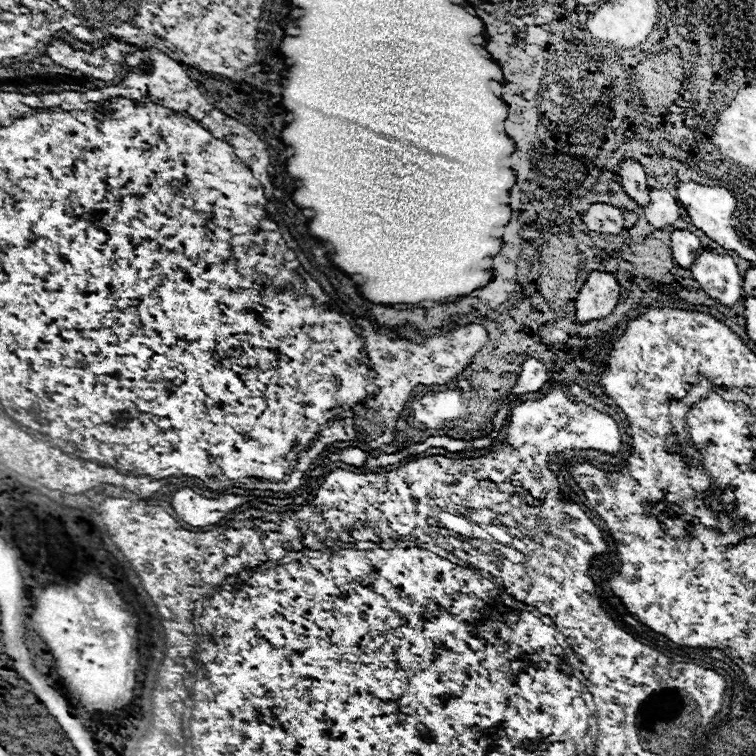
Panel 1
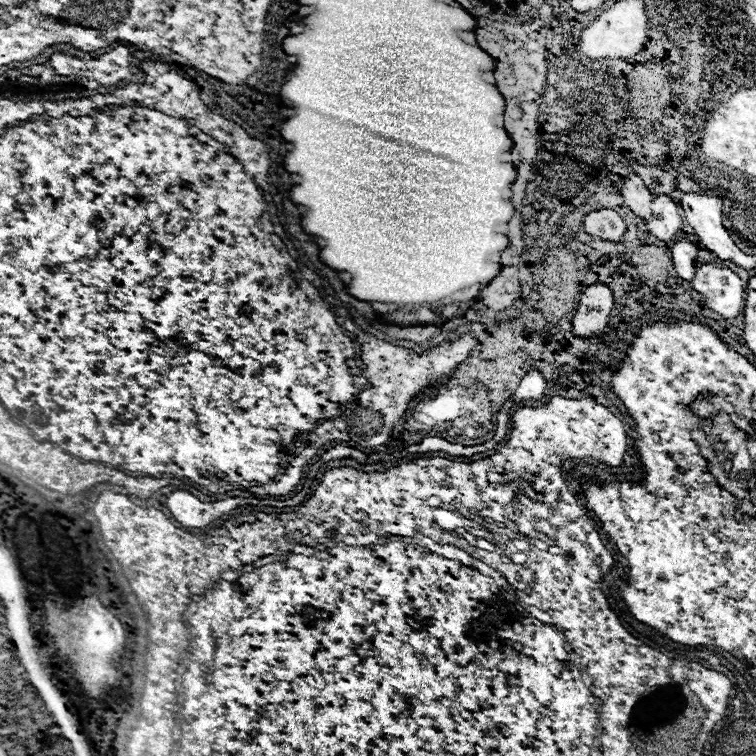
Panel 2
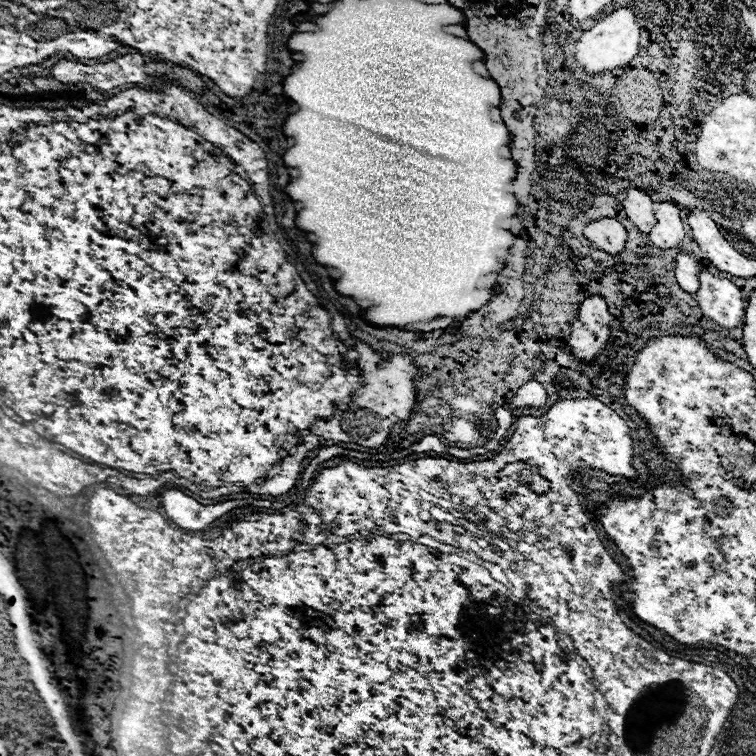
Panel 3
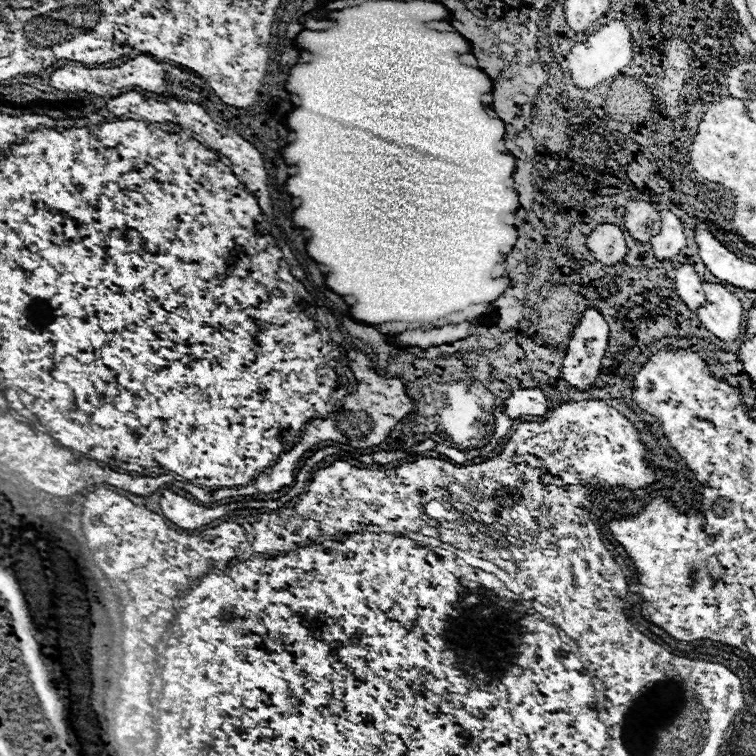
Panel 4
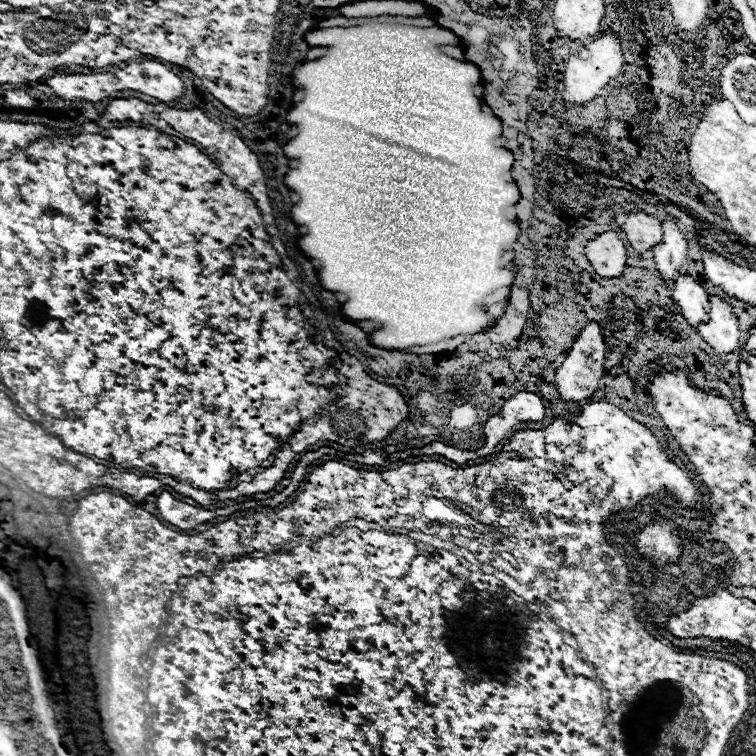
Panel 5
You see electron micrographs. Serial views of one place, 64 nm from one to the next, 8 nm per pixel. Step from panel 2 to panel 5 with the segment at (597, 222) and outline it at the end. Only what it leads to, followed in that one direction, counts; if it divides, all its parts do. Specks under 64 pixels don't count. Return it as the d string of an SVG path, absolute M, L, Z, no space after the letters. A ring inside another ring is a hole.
M616 232L598 234L586 244L586 258L600 276L620 276L626 266L626 246Z

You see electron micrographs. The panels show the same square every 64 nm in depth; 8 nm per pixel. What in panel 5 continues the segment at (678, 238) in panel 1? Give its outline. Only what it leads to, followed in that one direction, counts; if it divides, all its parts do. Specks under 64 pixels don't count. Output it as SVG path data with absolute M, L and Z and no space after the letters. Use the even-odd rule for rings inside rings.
M680 274L676 278L676 286L674 286L674 296L672 298L680 304L684 318L694 328L698 328L700 320L708 318L708 310L710 310L708 296L706 296L702 284L696 278L692 278L690 274Z

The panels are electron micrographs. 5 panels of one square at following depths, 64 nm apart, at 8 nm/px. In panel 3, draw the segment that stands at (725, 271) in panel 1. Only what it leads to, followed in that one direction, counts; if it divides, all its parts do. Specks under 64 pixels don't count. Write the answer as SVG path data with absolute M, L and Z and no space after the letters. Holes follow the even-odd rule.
M702 270L698 274L698 280L700 280L700 288L696 296L702 316L714 320L722 330L740 326L744 318L746 302L742 288L736 286L734 278Z

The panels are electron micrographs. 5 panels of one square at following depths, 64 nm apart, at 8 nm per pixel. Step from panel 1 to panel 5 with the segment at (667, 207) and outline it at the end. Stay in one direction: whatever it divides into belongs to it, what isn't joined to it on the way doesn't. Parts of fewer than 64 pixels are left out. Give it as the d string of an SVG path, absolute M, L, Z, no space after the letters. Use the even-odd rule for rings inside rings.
M674 218L664 220L662 230L664 230L662 242L652 248L652 254L654 254L654 260L656 260L660 274L674 284L676 276L680 274L680 266L686 260L688 242L686 242L686 238Z

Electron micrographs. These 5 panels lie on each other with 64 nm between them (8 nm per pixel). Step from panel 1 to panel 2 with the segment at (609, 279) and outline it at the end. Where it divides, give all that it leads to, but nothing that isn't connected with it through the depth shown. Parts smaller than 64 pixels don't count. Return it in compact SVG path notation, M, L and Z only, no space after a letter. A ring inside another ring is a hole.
M590 284L580 298L574 320L572 320L574 334L588 336L596 332L596 336L600 336L604 326L608 324L612 308L614 308L614 296L610 286Z

